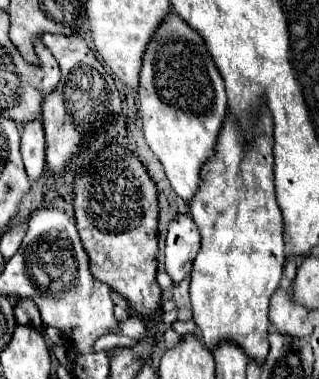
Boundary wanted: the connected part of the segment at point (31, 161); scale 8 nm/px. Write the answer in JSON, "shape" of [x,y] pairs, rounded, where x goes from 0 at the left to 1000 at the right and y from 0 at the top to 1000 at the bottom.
{"shape":[[[129,319],[66,335],[66,409],[91,472],[116,478],[141,451],[141,346]]]}

